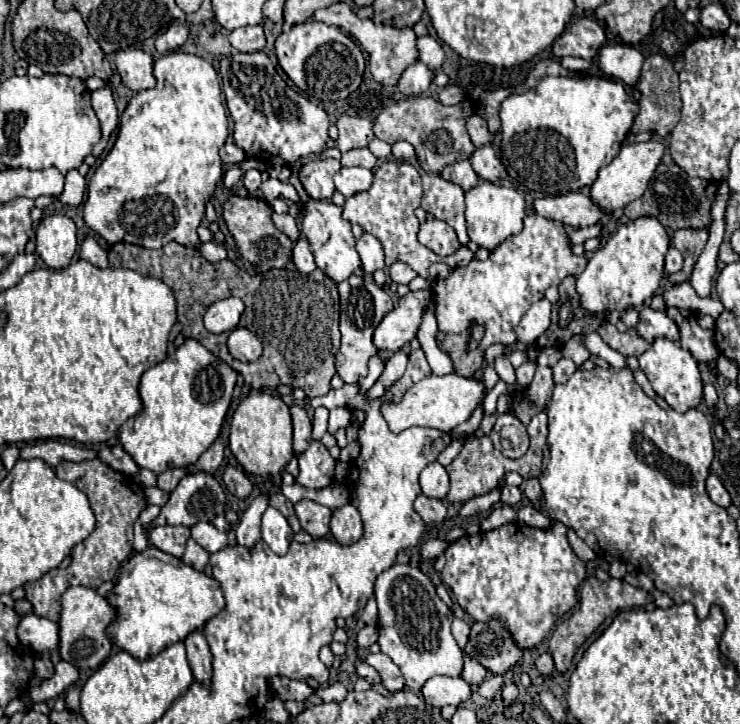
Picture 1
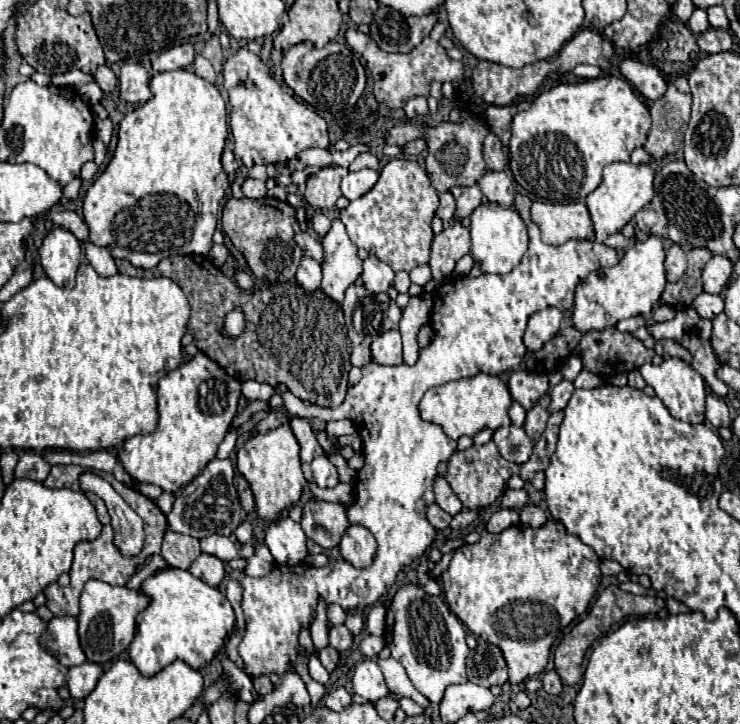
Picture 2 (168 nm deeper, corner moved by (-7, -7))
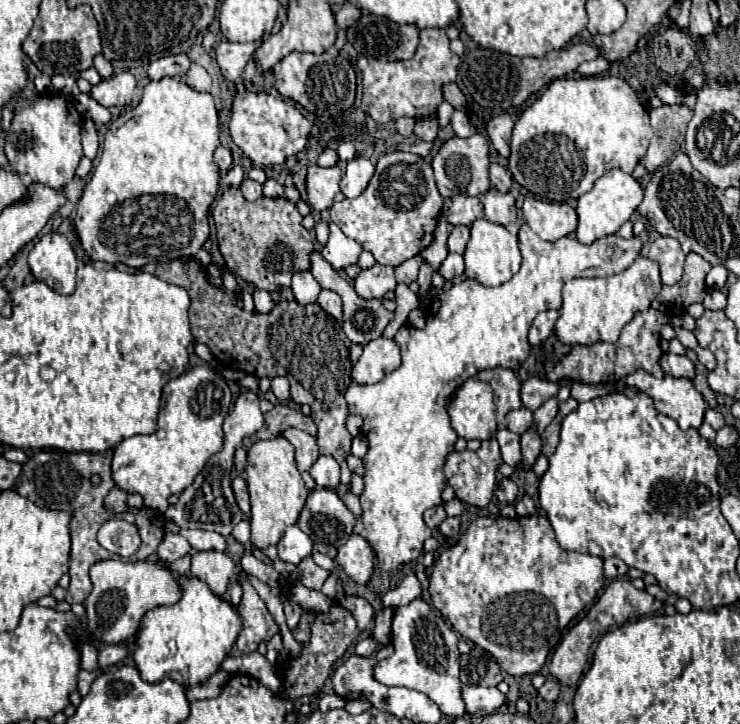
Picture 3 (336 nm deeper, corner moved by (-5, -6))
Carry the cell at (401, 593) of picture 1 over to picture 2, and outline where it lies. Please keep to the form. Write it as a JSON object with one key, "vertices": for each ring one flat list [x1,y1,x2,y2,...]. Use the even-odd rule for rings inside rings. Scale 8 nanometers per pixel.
{"vertices":[[409,582,395,592,387,608,385,644,391,650,391,656,405,666,413,686,433,704,439,704,449,684,467,682,465,660,469,646,465,642,463,624,451,614,441,596,427,594,419,584]]}

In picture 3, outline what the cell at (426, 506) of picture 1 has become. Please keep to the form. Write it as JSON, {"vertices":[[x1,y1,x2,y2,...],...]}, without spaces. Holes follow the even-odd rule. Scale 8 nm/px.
{"vertices":[[443,505,427,509,427,511,425,511,425,515,423,515,423,519,425,519,425,523,427,523,427,527,429,527,429,529,435,529,441,521,445,521,445,517,447,517,447,515,445,515]]}

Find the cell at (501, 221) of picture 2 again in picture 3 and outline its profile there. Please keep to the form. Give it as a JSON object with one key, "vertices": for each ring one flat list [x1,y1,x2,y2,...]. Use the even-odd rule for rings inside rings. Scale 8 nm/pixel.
{"vertices":[[477,219,477,223,471,225,471,239,467,243,463,257,465,257,465,275,487,287,497,287,509,281,519,271,521,265,517,237,505,227,497,223,489,223,487,219]]}

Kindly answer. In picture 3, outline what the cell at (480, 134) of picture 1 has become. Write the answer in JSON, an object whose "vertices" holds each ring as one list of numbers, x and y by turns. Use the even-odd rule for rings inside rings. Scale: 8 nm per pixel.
{"vertices":[[493,163,489,167,489,175,491,175,491,187,501,191,501,193,509,193,513,189,513,177,507,169,503,169,501,165]]}

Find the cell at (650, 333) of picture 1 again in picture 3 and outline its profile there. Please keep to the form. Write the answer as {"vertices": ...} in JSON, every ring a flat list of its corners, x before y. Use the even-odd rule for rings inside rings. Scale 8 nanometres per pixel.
{"vertices":[[665,353,661,357,661,367,665,371,665,375,671,375,671,377,685,377,685,379,691,379,695,377,695,367,693,363,685,357,685,355,673,355,673,353]]}

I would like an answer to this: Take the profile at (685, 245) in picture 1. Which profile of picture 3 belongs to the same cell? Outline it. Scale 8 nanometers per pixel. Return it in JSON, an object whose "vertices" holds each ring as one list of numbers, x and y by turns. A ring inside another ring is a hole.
{"vertices":[[689,253,685,261,683,279,675,285,663,285,651,307,673,317,683,313,691,303,701,303,707,295,705,275,709,273,709,269,711,265,701,255]]}

